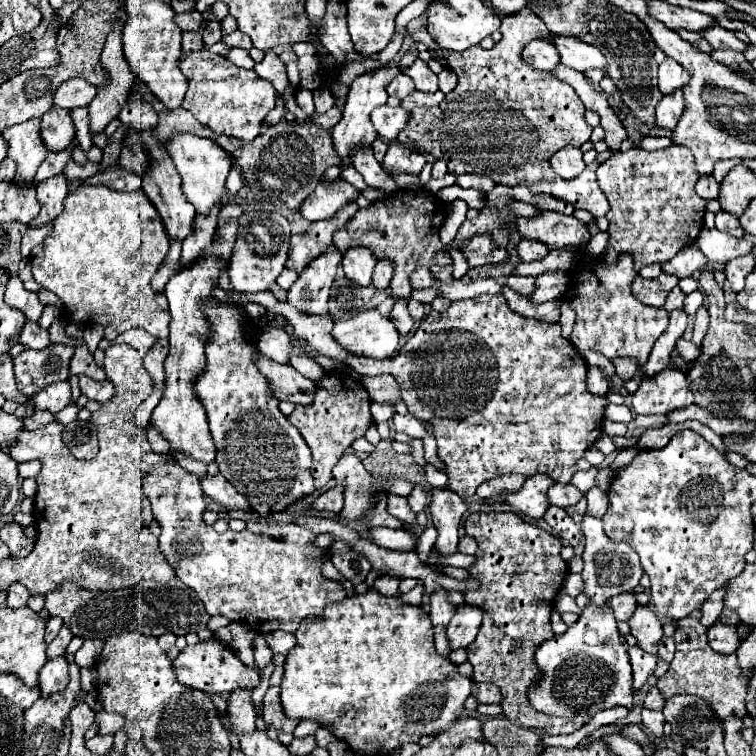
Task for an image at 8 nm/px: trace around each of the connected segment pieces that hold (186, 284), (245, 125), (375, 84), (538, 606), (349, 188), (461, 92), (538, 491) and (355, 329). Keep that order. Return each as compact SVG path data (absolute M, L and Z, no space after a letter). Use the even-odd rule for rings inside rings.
M231 203L225 205L219 211L219 221L217 221L221 243L213 245L211 251L207 251L199 263L195 263L187 271L181 271L179 275L173 275L169 279L169 283L165 285L165 295L167 295L169 311L173 317L171 319L171 333L169 333L169 355L165 359L167 387L165 387L163 399L159 401L159 405L155 407L155 411L151 415L151 425L169 443L171 457L183 455L183 457L191 457L195 461L201 461L205 465L209 465L215 459L215 447L213 447L211 435L209 435L205 409L197 401L195 391L193 391L193 379L201 373L201 367L205 363L203 347L205 347L205 339L209 333L207 319L197 303L201 303L203 299L211 299L211 291L217 285L219 271L225 267L225 263L231 257L235 235L237 235L237 219L241 213L243 213L243 209L239 205L231 205Z
M191 51L179 59L181 73L189 81L183 109L191 111L195 119L207 125L213 133L229 135L241 141L251 141L259 135L265 115L275 107L277 91L267 79L261 79L255 71L239 69L221 55L209 51Z
M397 61L391 63L391 65L381 65L377 71L373 73L365 73L365 75L359 75L353 83L351 83L351 89L349 89L349 95L347 95L347 101L345 101L345 109L343 109L343 117L341 121L333 127L331 131L331 137L333 137L333 149L335 153L339 155L341 163L337 165L341 171L345 167L351 165L351 151L353 147L371 147L371 143L375 141L377 137L377 131L373 131L373 123L371 123L371 111L385 105L387 103L387 91L385 91L385 85L399 73L399 65Z
M513 511L471 513L463 527L467 535L479 541L475 553L477 561L469 573L481 581L477 591L465 593L465 603L479 605L485 611L479 633L467 647L469 663L475 669L473 681L495 683L503 693L503 715L519 721L523 727L539 727L549 735L573 733L589 723L589 717L575 717L573 721L553 719L533 709L527 699L527 689L537 675L533 653L539 643L553 637L549 625L553 597L567 577L567 563L561 559L561 539L525 521Z
M337 179L331 185L319 183L317 189L309 195L309 199L305 199L305 205L301 207L301 215L309 221L329 219L347 203L357 201L359 195L361 191L343 179Z
M525 9L521 13L503 17L501 33L503 39L491 51L485 51L479 45L463 53L453 53L437 47L437 53L433 58L457 73L459 85L451 93L447 93L443 103L439 103L437 107L419 107L411 111L409 123L413 123L413 139L417 139L417 147L425 147L425 153L431 153L435 159L443 159L449 167L449 173L453 175L479 173L491 177L497 185L505 187L513 185L527 185L531 189L541 187L541 191L537 193L547 193L555 199L571 203L575 209L585 209L595 219L607 215L609 203L605 193L597 185L595 172L585 169L575 179L561 179L551 171L549 165L549 159L557 149L565 145L583 145L585 141L589 141L593 131L593 127L589 127L589 123L583 117L585 105L577 97L575 89L555 79L549 71L537 71L527 67L525 61L521 59L521 47L525 47L531 39L545 37L549 29L535 13Z
M529 475L519 491L515 491L515 493L501 491L495 497L501 503L511 505L513 509L521 511L523 515L527 515L531 519L539 519L539 517L543 517L543 513L549 505L549 501L545 499L545 491L551 485L553 485L553 479L545 479L545 475Z
M367 309L351 319L337 319L331 335L345 351L369 359L389 359L399 341L399 331L391 319L381 317L375 309Z

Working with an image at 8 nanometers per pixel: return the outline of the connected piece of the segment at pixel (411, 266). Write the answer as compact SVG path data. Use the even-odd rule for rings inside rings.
M401 191L397 195L387 197L387 201L377 201L367 209L359 209L351 221L347 221L335 235L335 247L345 253L351 247L367 247L379 259L391 259L395 263L395 278L389 285L391 299L401 301L409 299L411 284L409 275L417 267L431 265L449 265L451 257L443 251L443 243L439 241L439 229L445 221L445 207L441 201L431 201L429 195L415 195ZM403 275L403 277L401 277Z

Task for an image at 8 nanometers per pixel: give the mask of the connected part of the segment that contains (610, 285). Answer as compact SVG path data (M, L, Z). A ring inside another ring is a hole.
M617 255L611 269L579 269L579 289L571 285L571 295L565 299L569 307L577 313L577 321L569 341L577 351L599 351L607 359L631 357L637 361L639 369L649 359L655 341L667 329L667 311L663 307L649 307L639 303L631 293L631 279L637 277L633 269L631 255Z

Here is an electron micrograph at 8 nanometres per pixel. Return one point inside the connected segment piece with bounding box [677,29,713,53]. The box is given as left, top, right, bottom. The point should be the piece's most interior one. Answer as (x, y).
(695, 39)

